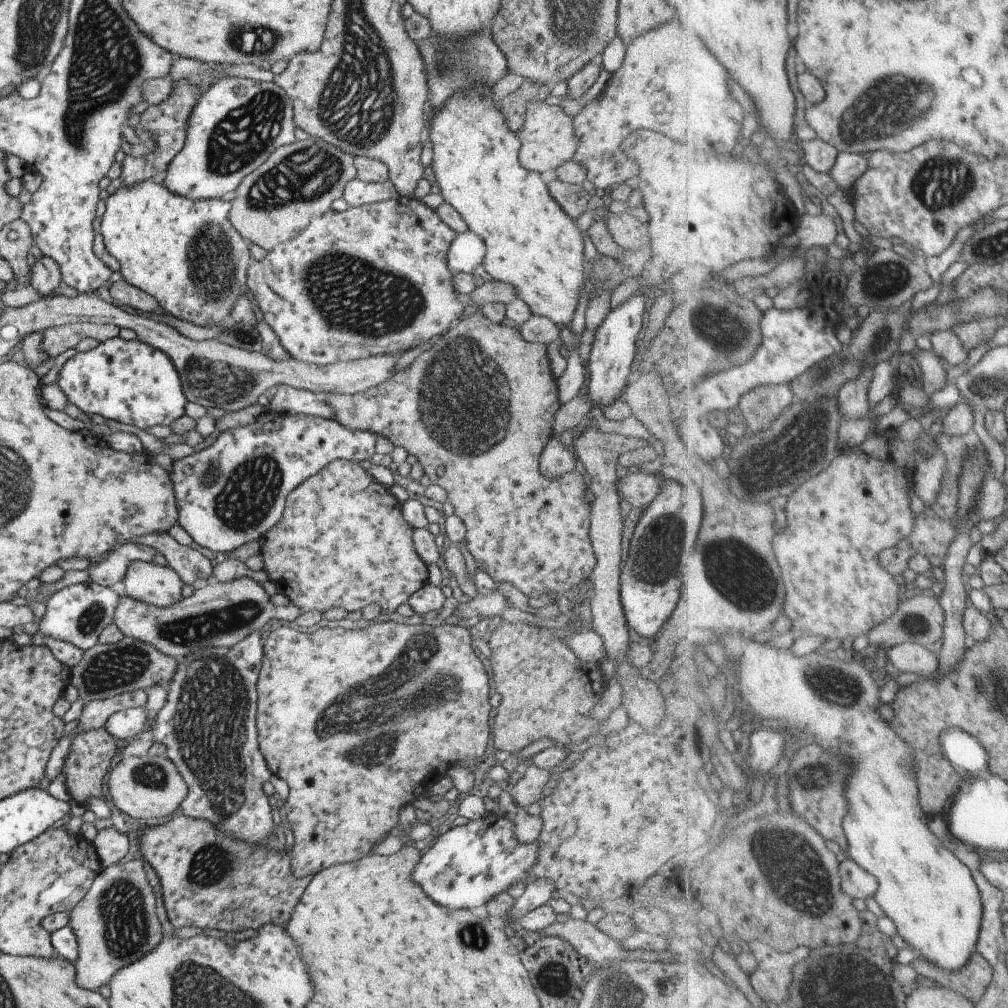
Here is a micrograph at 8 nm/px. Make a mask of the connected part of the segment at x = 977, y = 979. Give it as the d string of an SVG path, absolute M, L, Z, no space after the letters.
M977 951L971 954L969 963L960 971L943 969L920 954L916 954L910 964L921 979L949 988L974 1003L982 1000L994 982L994 969Z

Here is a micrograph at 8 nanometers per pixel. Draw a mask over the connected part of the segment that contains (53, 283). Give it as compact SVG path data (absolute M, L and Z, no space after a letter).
M44 255L29 261L29 285L35 289L39 297L45 299L58 292L62 285L62 277L57 264Z

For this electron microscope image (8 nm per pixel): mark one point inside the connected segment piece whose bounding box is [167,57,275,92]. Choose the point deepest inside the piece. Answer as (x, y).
(203, 74)

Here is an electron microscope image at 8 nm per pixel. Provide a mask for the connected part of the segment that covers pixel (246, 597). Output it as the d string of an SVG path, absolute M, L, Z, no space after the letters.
M250 576L233 582L207 582L195 588L187 598L181 598L167 608L147 606L127 596L119 597L112 624L122 635L145 642L178 663L187 654L197 652L197 648L202 646L231 648L233 644L241 642L249 632L259 632L272 618L293 622L301 614L302 612L292 606L273 606L259 580Z

